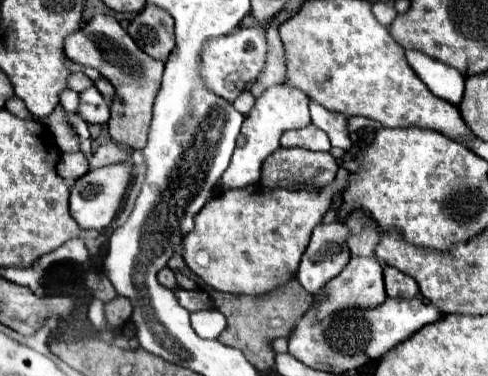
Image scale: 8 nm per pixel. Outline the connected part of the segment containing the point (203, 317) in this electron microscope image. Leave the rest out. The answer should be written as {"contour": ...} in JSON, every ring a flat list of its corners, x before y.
{"contour":[[217,309,195,311,191,313,191,325,203,339,217,339,217,335,225,329,225,317]]}

